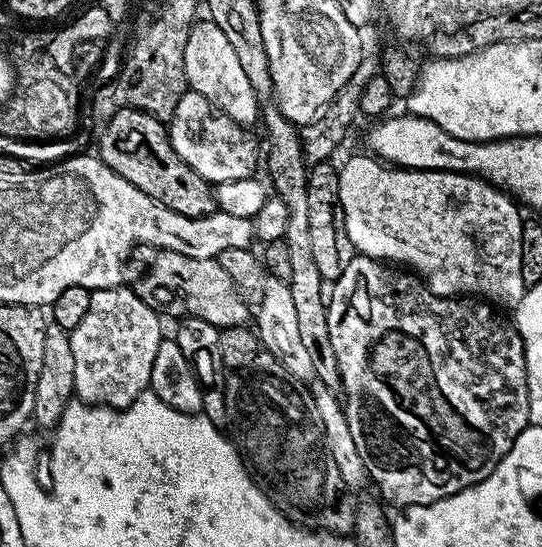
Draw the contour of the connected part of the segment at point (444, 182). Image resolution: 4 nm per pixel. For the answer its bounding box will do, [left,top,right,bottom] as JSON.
[338,154,525,305]

